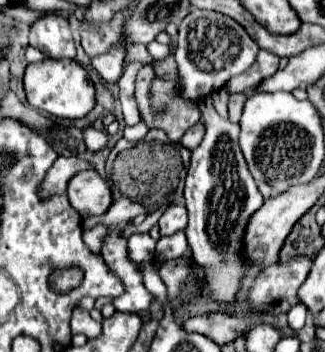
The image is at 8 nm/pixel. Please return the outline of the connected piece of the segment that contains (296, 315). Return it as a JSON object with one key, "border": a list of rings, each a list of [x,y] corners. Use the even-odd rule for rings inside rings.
{"border":[[[295,305],[287,311],[287,323],[293,331],[301,331],[305,325],[305,317],[307,317],[307,309],[303,305]]]}

